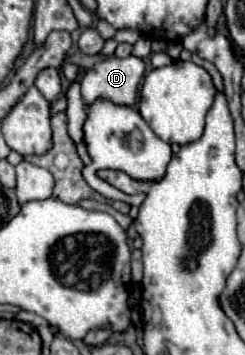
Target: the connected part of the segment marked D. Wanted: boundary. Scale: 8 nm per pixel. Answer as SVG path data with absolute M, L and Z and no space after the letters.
M137 56L103 58L93 68L85 70L81 78L81 94L85 106L99 98L111 100L119 106L133 106L143 74L145 62Z

